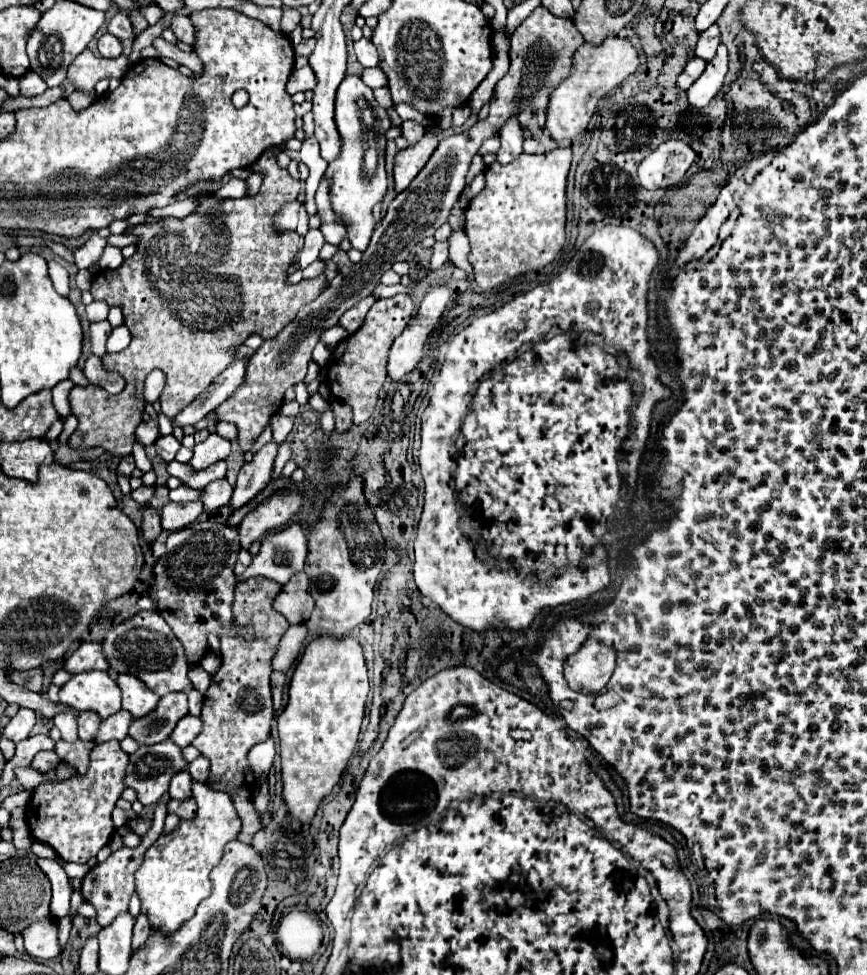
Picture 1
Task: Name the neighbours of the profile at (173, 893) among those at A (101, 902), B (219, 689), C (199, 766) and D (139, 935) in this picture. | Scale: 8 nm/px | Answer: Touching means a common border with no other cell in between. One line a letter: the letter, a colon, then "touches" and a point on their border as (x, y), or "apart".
A: touches (142, 862)
B: touches (233, 805)
C: touches (199, 781)
D: touches (148, 921)

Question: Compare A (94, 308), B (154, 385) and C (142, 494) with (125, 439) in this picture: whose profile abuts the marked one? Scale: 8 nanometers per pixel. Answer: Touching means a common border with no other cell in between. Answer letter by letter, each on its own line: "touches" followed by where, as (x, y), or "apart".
A: touches (103, 301)
B: touches (145, 379)
C: apart

